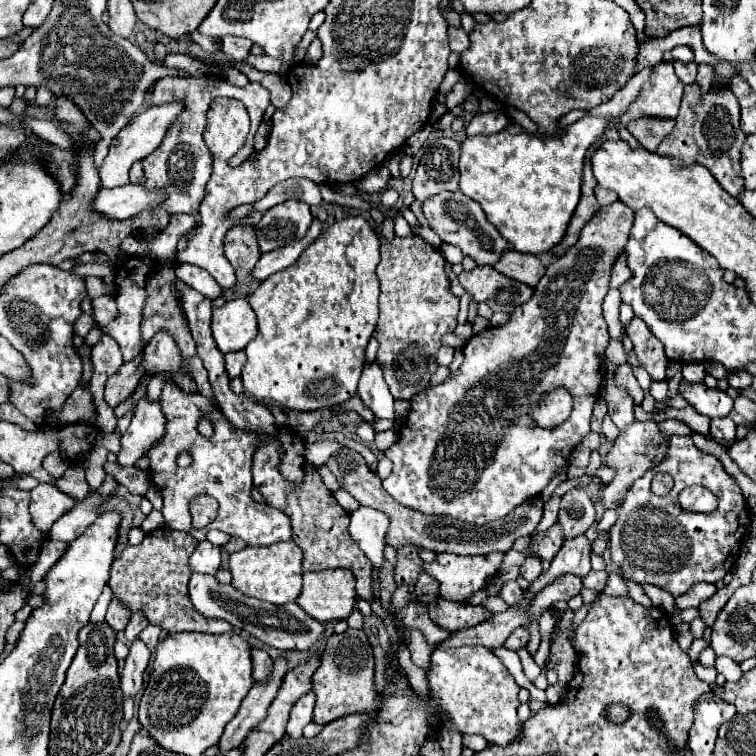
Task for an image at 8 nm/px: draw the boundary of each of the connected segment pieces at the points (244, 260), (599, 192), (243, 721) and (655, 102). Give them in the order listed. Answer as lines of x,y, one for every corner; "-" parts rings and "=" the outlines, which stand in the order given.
231,228
225,236
225,256
235,268
237,276
237,282
231,290
239,296
249,294
249,288
255,282
251,270
255,268
261,256
255,240
255,228
=
601,186
595,188
595,196
597,196
597,202
599,202
601,206
609,206
609,204
613,204
613,202
617,200
617,194
615,194
613,190
605,190
605,188
601,188
=
283,656
273,658
273,670
271,670
267,682
263,682
263,684
253,682
237,716
227,724
227,728
219,740
219,752
227,752
229,748
239,748
243,736
247,736
247,732
265,718
265,712
267,712
273,696
277,694
277,688
279,688
285,672
287,672
287,658
283,658
=
663,60
651,68
649,80
641,86
639,96
629,104
629,110
620,120
626,125
629,120
637,120
641,116
675,118
679,112
681,96
683,82
675,76
673,64
669,60

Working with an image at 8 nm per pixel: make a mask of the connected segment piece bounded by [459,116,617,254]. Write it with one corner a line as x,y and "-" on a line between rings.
585,116
577,120
575,124
567,126
565,130
559,130
553,136
529,134
519,124
509,124
505,130
497,134
489,134
489,136
467,136
461,142
459,188
465,196
481,204
487,218
495,224
501,236
513,244
517,252
523,252
523,254
549,252
555,244
561,242
561,236
565,236
565,228
569,226
569,220
581,196
585,152
589,150
593,140
597,140
597,136
603,136
607,122
617,122
617,118

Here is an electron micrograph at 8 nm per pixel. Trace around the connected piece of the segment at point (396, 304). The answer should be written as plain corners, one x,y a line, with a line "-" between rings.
395,236
391,242
381,240
381,262
377,276
381,280
379,322
377,322
377,364
395,400
411,400
417,392
427,388
431,376
439,368
437,350
441,338
457,326
459,298
449,290
445,274
445,258
441,250
433,248
419,236

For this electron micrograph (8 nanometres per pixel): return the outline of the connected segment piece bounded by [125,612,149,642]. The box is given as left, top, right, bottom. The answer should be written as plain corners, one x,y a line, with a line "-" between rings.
135,612
135,614
131,616
131,620
129,620
127,628
125,628
125,636
127,636
127,640
129,640
129,642
133,642
133,640
139,636
139,632
141,632
147,624
149,624
149,622
147,622
147,618
145,618
141,612

